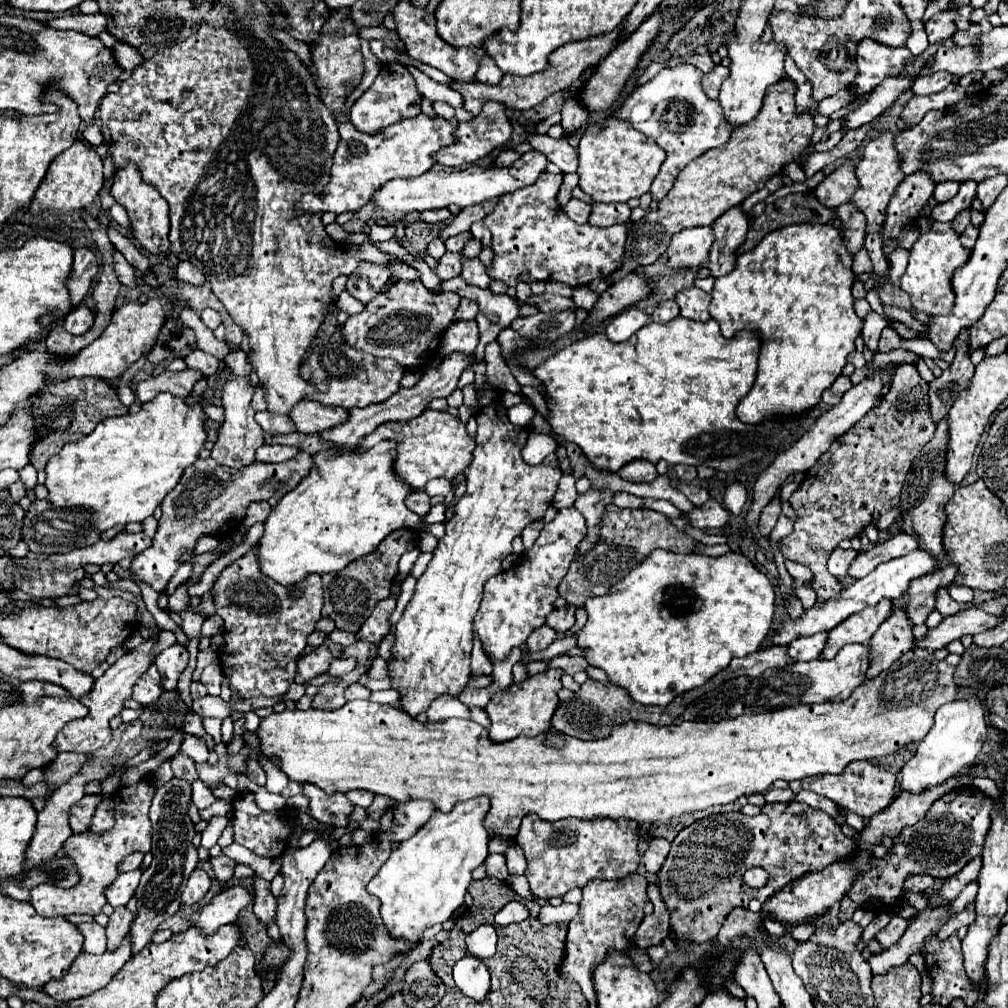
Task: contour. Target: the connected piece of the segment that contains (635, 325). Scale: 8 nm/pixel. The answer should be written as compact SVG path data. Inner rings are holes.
M628 308L614 316L606 326L606 336L612 342L626 342L634 332L650 322L650 316L638 308Z

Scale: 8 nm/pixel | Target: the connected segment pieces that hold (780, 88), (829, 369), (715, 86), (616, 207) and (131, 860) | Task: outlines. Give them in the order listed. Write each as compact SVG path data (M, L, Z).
M782 78L772 84L766 90L764 106L758 118L754 118L750 126L734 130L724 146L708 150L702 158L698 158L698 162L690 162L690 166L678 174L672 190L658 204L658 212L650 212L642 220L634 222L626 242L624 266L612 274L610 282L622 280L638 266L656 262L666 252L676 232L684 228L710 226L728 208L742 204L752 192L764 188L764 182L782 172L788 162L796 162L800 158L814 132L814 116L810 112L796 112L796 88L798 86L792 78Z
M810 222L790 224L766 234L754 250L738 256L732 272L716 278L708 310L710 316L720 322L722 334L732 338L738 330L752 328L764 338L754 388L738 404L738 418L742 422L758 424L762 420L776 418L778 414L800 414L820 402L822 392L840 376L846 356L856 350L854 342L864 328L864 320L854 312L854 296L850 292L852 284L852 256L844 246L840 230L832 224Z
M718 64L710 74L706 74L706 76L702 78L702 88L704 88L704 92L706 92L708 98L714 98L714 100L718 98L720 84L728 78L728 74L730 74L730 70L724 68L722 64Z
M594 202L592 212L588 216L588 222L592 226L612 226L612 224L622 224L628 218L630 218L630 206L628 204Z
M134 852L134 854L130 854L120 866L118 866L118 870L120 872L128 872L128 870L136 870L140 864L142 864L142 858L144 858L144 854L142 852Z

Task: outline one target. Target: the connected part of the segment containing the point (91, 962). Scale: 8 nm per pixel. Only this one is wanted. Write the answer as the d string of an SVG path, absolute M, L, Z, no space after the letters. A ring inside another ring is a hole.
M130 936L114 952L104 952L100 956L80 952L66 976L46 982L44 992L62 1002L90 996L92 992L104 988L112 980L112 976L130 960L130 956Z

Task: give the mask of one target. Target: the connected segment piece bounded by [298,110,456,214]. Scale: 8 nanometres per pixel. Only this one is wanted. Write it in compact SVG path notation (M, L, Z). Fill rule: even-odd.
M342 110L336 114L338 130L340 130L340 142L334 154L330 184L326 184L324 196L306 194L302 196L302 202L298 204L298 212L356 212L360 210L370 198L372 192L382 186L382 182L388 182L392 178L408 178L418 176L430 170L436 160L434 154L454 142L454 130L456 124L452 120L444 120L442 116L426 116L418 114L414 118L404 118L376 134L364 134L356 130L356 126L350 122L348 114Z

